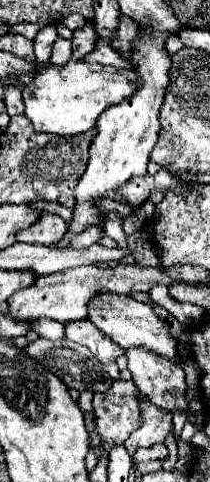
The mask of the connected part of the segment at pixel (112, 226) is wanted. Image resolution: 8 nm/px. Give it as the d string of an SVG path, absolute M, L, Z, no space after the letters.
M110 212L108 222L104 224L104 232L106 232L106 236L110 236L110 238L114 238L118 242L118 248L128 248L128 244L126 244L128 236L122 230L122 222L124 222L124 218L118 212Z

